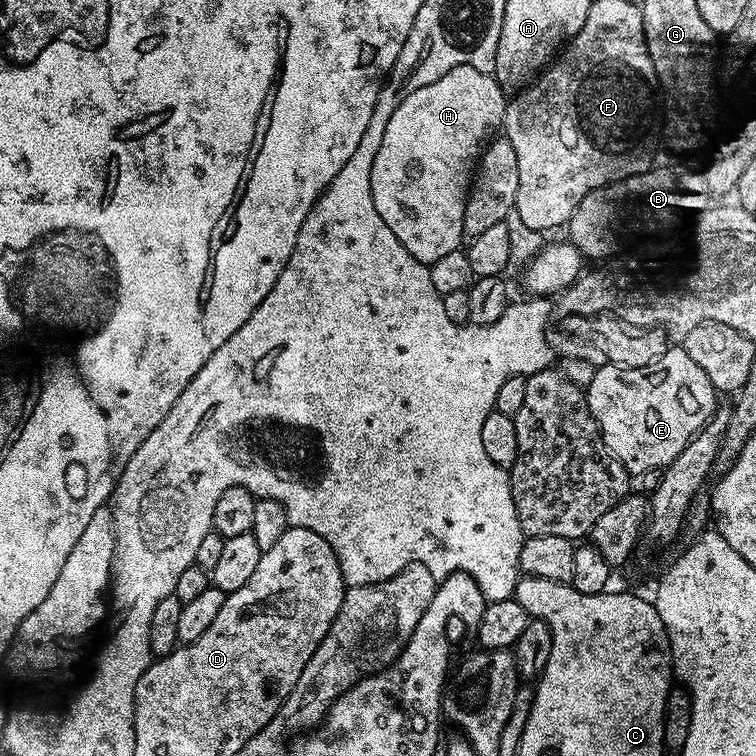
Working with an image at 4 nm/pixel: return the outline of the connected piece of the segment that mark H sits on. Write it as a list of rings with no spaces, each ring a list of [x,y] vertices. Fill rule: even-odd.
[[[454,66],[442,74],[438,82],[414,90],[414,94],[394,110],[390,122],[386,122],[386,134],[382,134],[382,146],[378,146],[378,154],[374,154],[374,170],[370,170],[370,194],[382,222],[394,230],[394,238],[398,238],[420,264],[433,264],[446,254],[461,251],[468,192],[481,153],[493,139],[495,128],[499,129],[504,123],[505,105],[506,93],[495,75],[474,70],[474,66]]]

